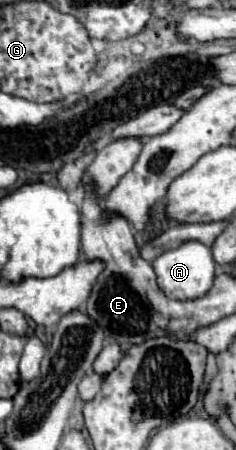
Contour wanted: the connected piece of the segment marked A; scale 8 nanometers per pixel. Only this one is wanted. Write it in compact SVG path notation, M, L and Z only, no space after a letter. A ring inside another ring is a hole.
M187 241L175 249L169 249L161 253L157 259L153 259L153 269L157 275L159 289L173 299L197 299L203 297L209 287L213 285L215 277L215 261L211 257L211 249L201 245L199 241Z

